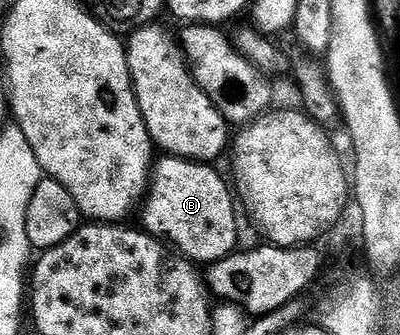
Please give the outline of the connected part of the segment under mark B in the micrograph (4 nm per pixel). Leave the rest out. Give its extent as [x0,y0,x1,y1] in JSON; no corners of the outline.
[144,157,238,265]

